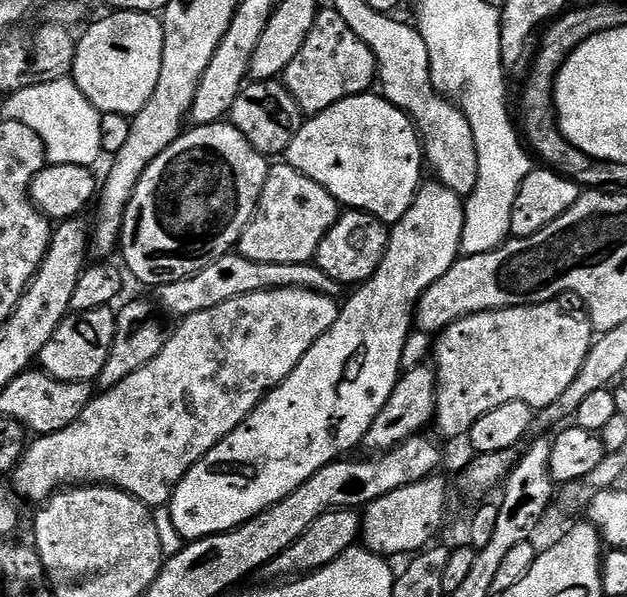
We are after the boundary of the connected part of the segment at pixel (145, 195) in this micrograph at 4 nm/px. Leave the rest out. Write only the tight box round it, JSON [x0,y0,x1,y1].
[119,121,270,289]

